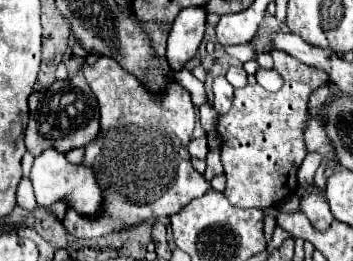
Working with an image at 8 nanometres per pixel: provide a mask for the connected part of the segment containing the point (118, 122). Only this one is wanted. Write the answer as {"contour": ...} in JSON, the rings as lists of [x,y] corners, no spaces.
{"contour":[[[99,56],[99,60],[93,66],[83,64],[83,74],[99,102],[101,112],[101,130],[97,138],[85,146],[83,164],[89,166],[97,178],[99,188],[103,192],[103,204],[97,216],[81,216],[75,208],[69,208],[63,220],[67,232],[71,232],[77,238],[93,238],[137,226],[145,220],[169,218],[183,206],[187,206],[193,198],[201,198],[211,190],[211,184],[191,166],[187,146],[193,138],[197,116],[195,106],[191,102],[191,94],[181,84],[171,80],[161,92],[153,94],[149,88],[145,88],[145,84],[141,84],[141,80],[137,80],[137,76],[125,72],[125,68],[121,68],[113,58],[107,56]]]}

